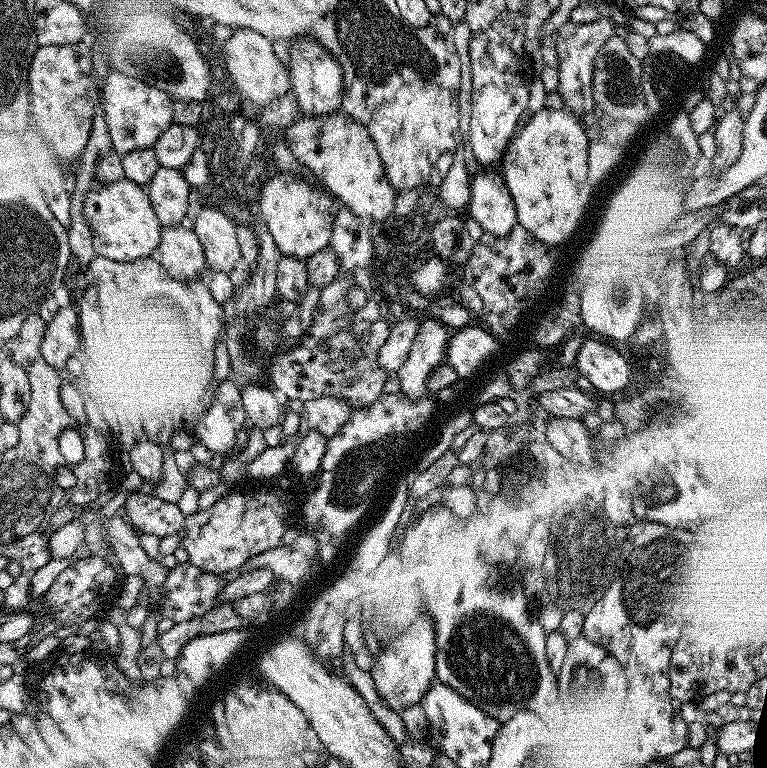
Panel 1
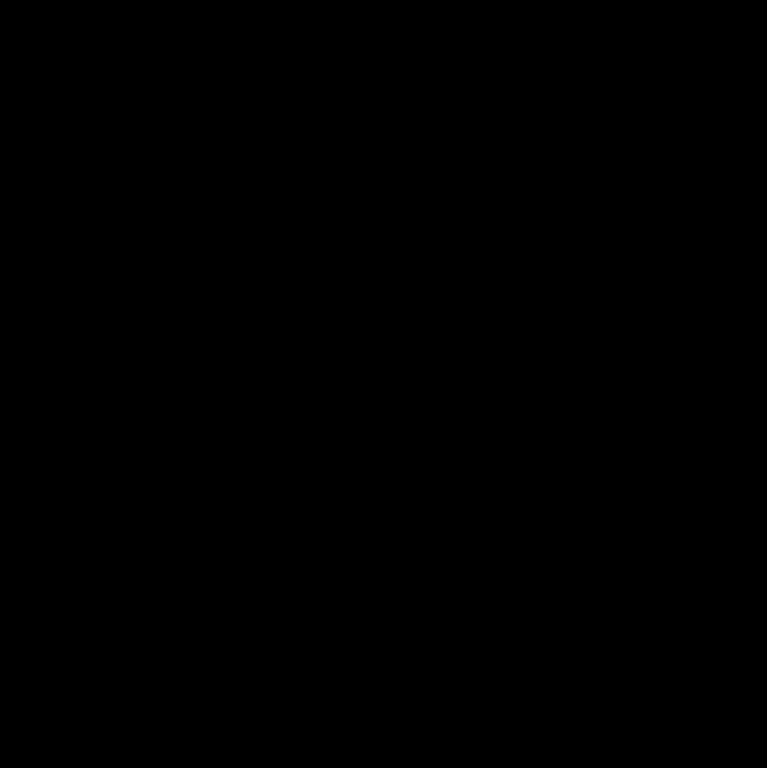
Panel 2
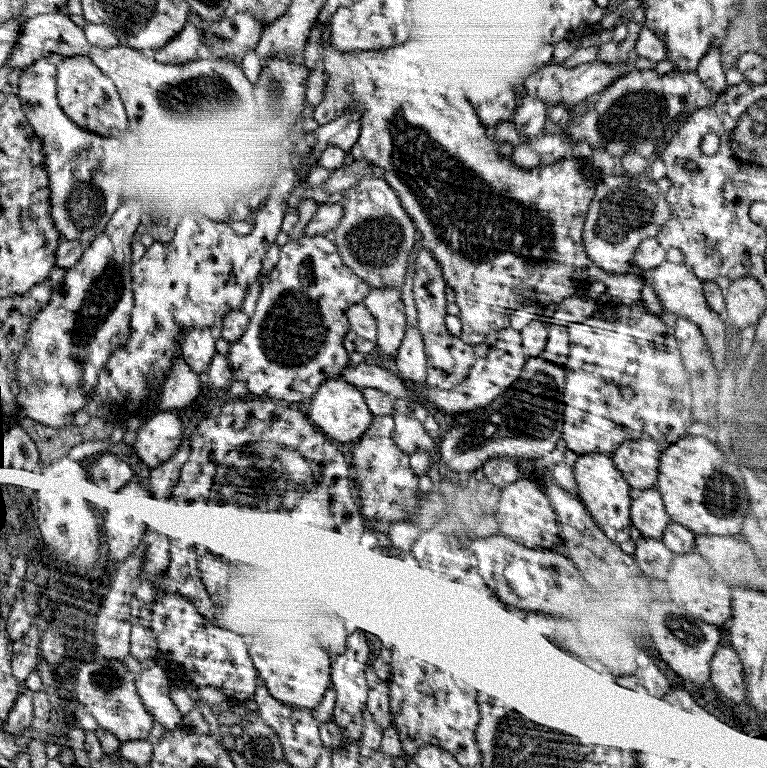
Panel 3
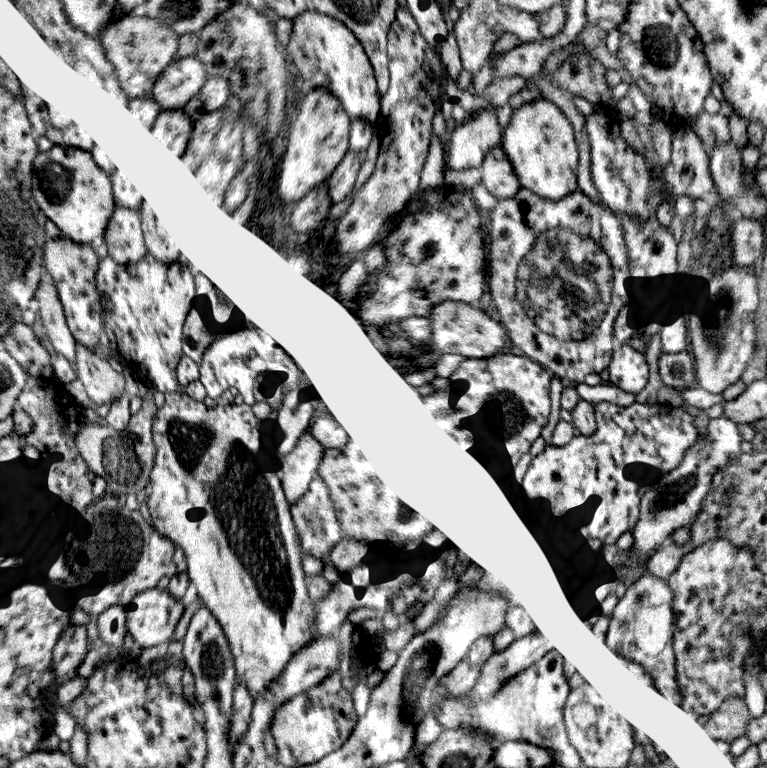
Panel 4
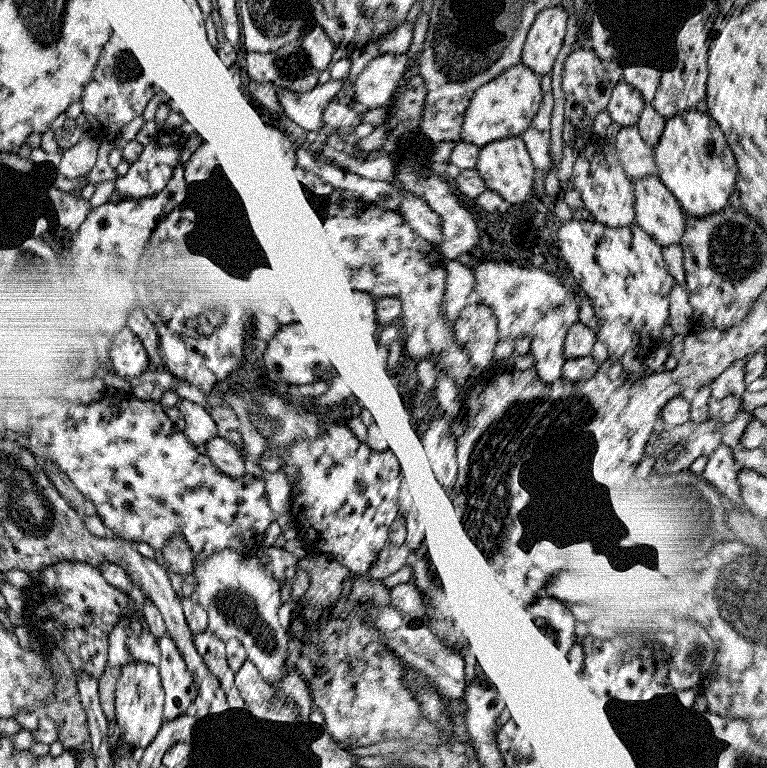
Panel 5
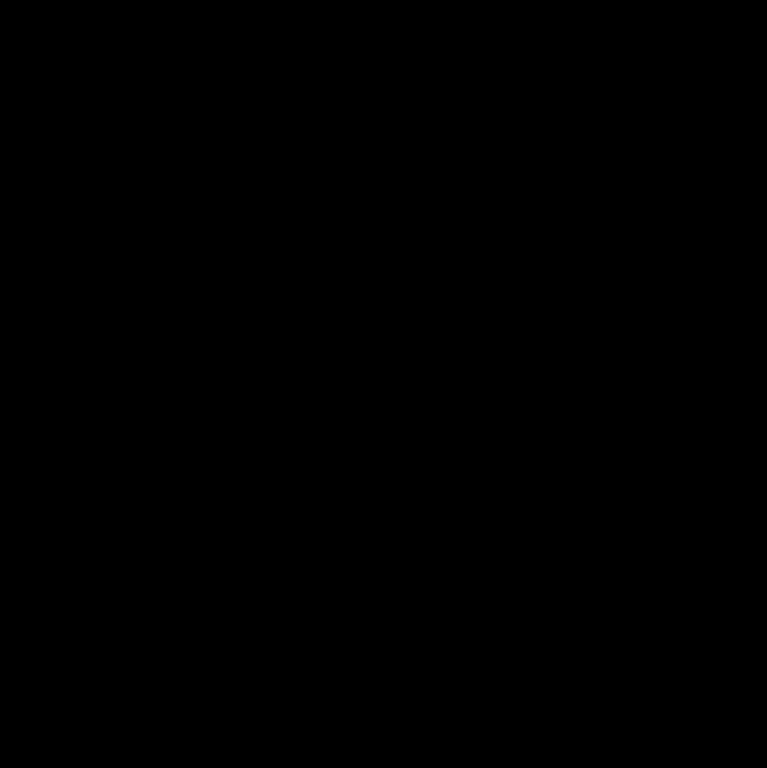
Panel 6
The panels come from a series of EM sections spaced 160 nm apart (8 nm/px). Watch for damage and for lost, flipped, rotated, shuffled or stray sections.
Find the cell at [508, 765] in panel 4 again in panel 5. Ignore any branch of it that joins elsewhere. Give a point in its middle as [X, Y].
[150, 760]

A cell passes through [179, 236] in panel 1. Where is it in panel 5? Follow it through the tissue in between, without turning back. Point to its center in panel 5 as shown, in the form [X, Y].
[659, 214]

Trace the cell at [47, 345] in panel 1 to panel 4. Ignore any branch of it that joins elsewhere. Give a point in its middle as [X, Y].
[33, 357]

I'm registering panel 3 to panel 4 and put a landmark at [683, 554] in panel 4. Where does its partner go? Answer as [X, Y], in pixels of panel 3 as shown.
[69, 254]

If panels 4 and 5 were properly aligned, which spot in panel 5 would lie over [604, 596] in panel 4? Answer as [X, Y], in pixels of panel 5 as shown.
[160, 608]

